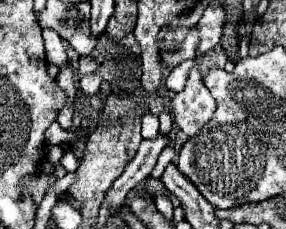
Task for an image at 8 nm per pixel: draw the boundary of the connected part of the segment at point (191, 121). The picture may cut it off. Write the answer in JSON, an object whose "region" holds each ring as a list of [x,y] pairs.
{"region":[[[204,56],[194,58],[194,66],[188,72],[186,88],[182,92],[178,92],[170,102],[174,122],[178,124],[180,130],[182,130],[182,110],[188,110],[186,112],[186,132],[188,132],[188,136],[198,134],[200,128],[212,118],[212,114],[216,110],[214,98],[210,96],[210,92],[202,84],[202,72],[200,72],[202,62],[204,62]]]}

